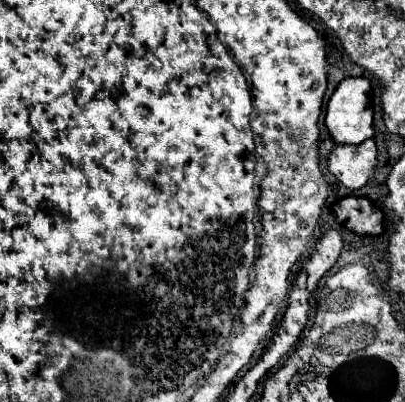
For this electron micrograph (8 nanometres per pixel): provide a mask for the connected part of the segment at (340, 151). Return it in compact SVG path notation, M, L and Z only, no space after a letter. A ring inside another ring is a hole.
M373 139L359 145L337 145L329 155L329 171L349 189L361 189L375 173L377 147Z

